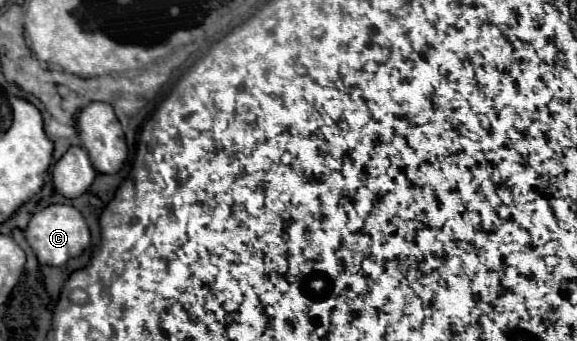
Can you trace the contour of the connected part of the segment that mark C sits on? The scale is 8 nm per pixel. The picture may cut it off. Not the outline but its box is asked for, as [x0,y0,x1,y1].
[25,204,91,266]

